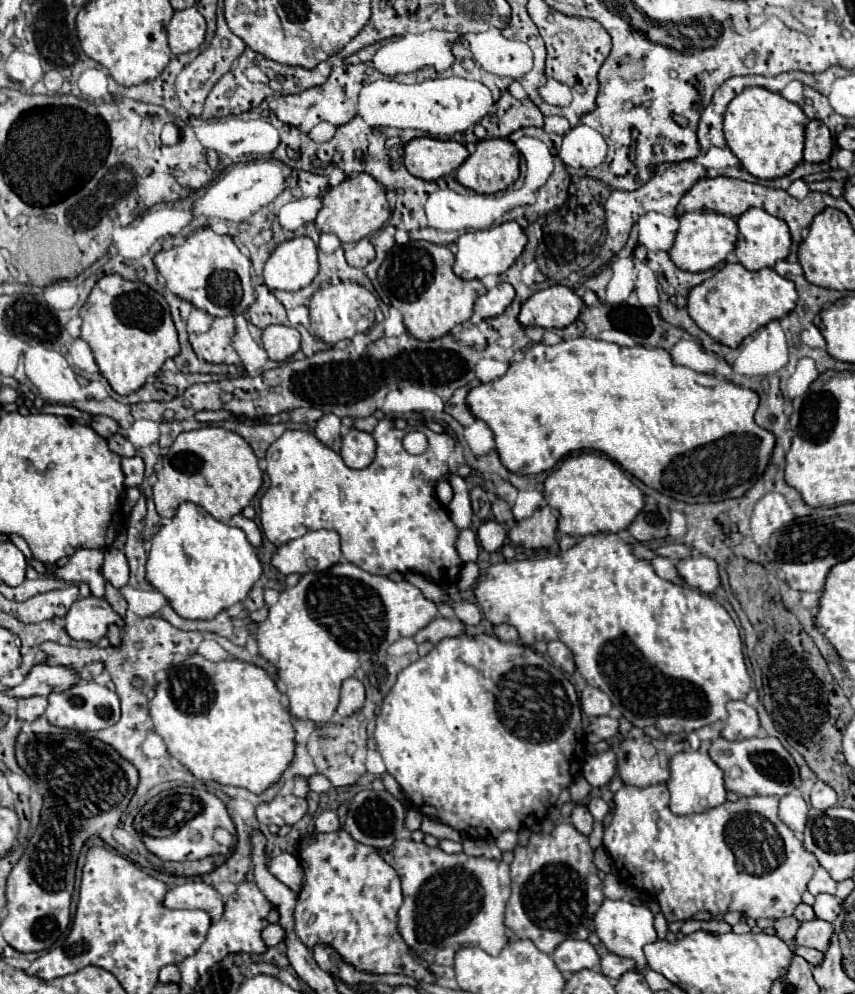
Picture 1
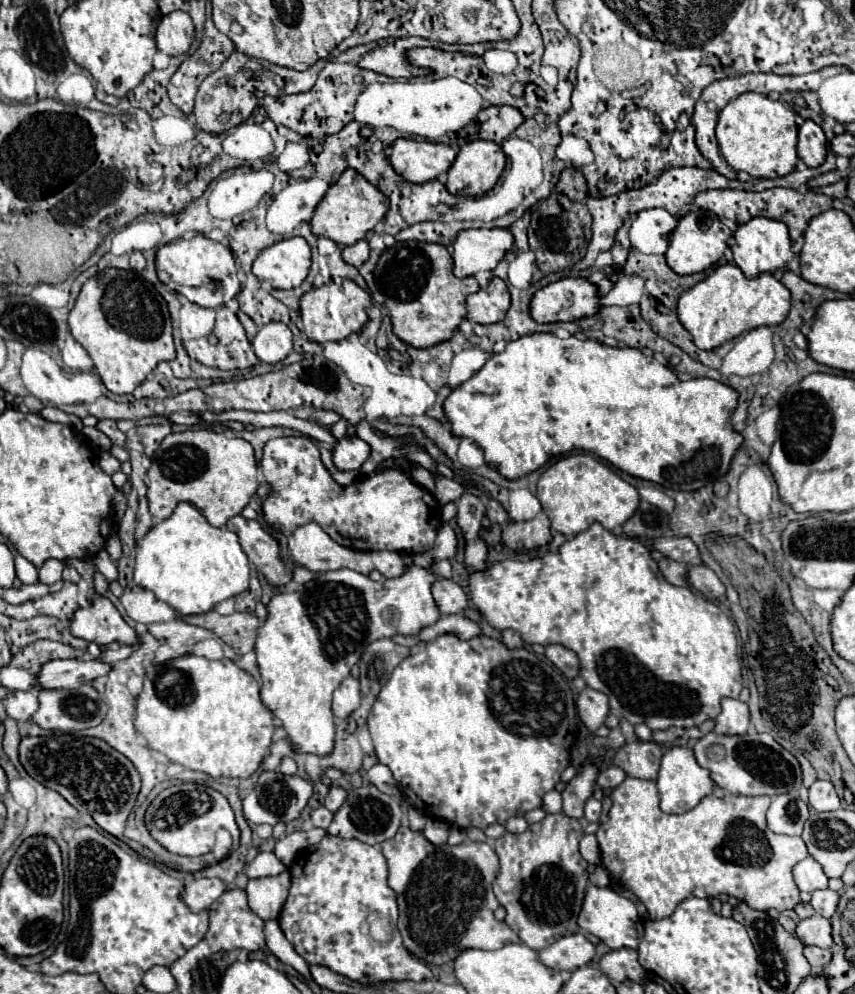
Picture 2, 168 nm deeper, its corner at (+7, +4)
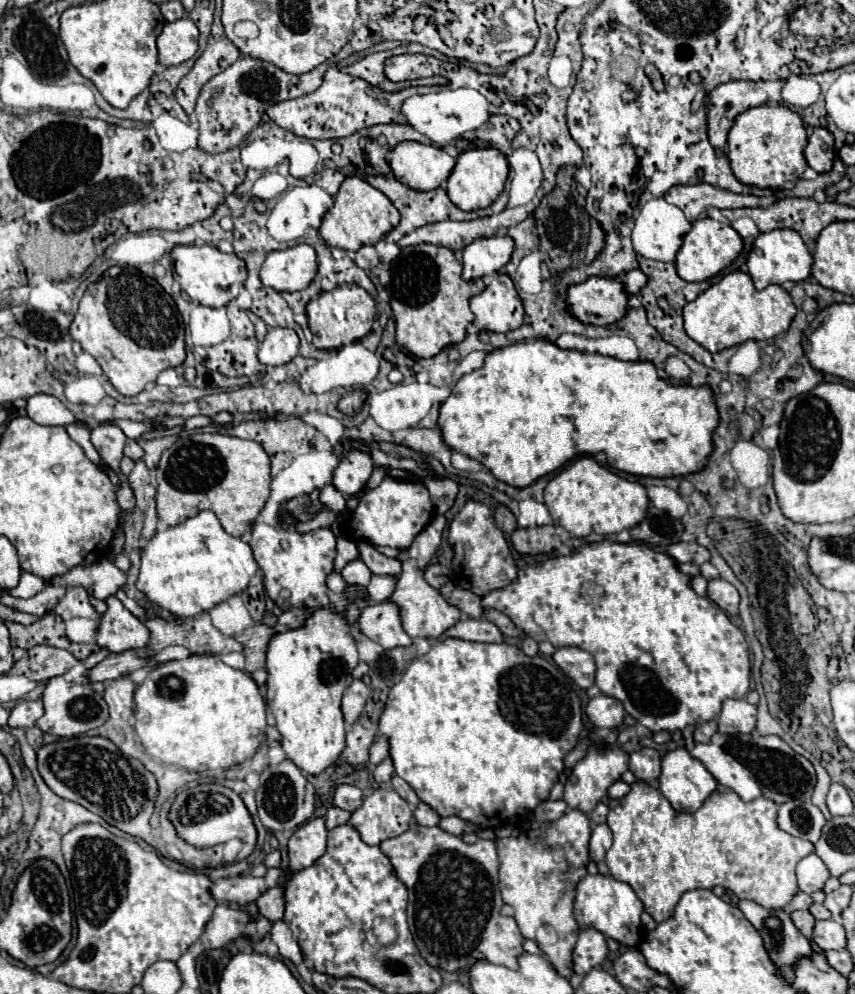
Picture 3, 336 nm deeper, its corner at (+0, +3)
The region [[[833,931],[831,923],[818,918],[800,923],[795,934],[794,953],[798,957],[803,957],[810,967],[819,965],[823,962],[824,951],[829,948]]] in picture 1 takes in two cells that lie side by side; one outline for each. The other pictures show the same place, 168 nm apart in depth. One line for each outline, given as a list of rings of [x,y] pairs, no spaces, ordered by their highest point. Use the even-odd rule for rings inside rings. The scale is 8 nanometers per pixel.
[[[818,918],[800,923],[798,931],[795,934],[795,945],[801,945],[824,952],[829,948],[833,931],[834,927],[831,923]]]
[[[794,945],[794,950],[794,953],[797,954],[798,957],[803,957],[803,959],[809,963],[810,967],[823,962],[824,952],[822,951],[810,949],[809,947],[803,947],[801,945]]]

